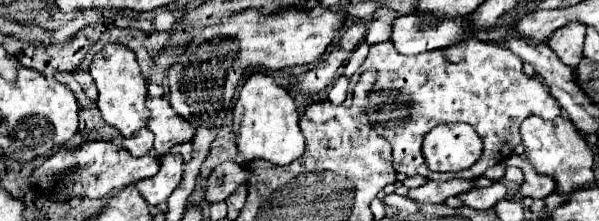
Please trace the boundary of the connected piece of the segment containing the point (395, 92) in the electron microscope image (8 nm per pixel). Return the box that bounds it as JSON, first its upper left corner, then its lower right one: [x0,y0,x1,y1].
[351,39,561,181]

